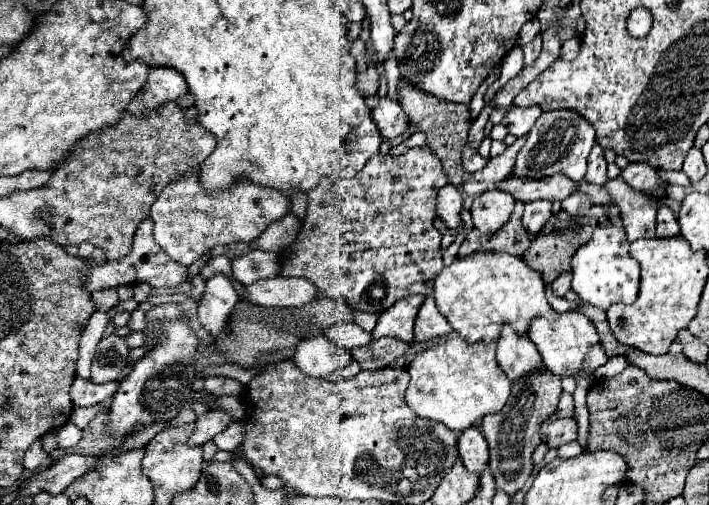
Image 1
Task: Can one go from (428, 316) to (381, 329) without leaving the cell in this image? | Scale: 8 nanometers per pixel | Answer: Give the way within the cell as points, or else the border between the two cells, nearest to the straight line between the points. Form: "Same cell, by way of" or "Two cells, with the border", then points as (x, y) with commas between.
Two cells, with the border (414, 341), (413, 333), (415, 321), (419, 312), (419, 307), (422, 307), (422, 304), (425, 302), (425, 297)

